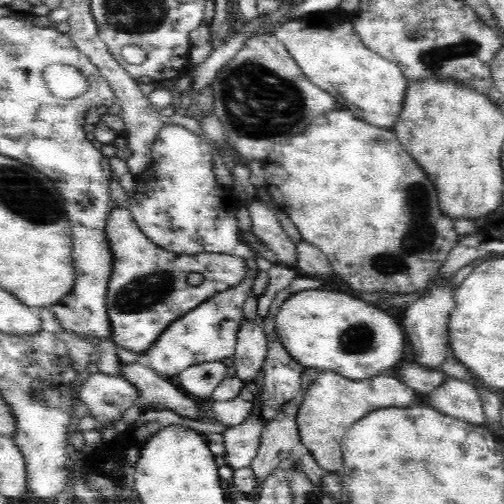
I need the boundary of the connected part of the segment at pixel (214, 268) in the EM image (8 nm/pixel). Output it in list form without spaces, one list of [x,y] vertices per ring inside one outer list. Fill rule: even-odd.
[[[112,206],[105,233],[114,258],[106,306],[111,324],[110,338],[119,349],[139,354],[147,351],[175,320],[208,297],[216,296],[216,292],[224,292],[244,280],[244,259],[220,252],[168,252],[147,237],[126,207]],[[190,274],[202,274],[204,280],[197,286],[188,284]]]

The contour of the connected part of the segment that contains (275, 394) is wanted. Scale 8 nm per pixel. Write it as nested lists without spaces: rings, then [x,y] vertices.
[[[301,276],[294,278],[294,282],[288,286],[288,288],[284,288],[284,290],[280,290],[278,294],[276,294],[276,298],[272,300],[272,304],[270,304],[268,309],[268,316],[265,319],[261,320],[262,322],[262,331],[266,335],[267,341],[267,355],[264,362],[264,397],[267,399],[274,400],[278,402],[280,405],[284,405],[286,403],[290,403],[296,396],[297,393],[300,393],[303,388],[303,373],[305,372],[305,368],[300,365],[292,356],[289,355],[289,352],[280,344],[278,340],[277,334],[275,333],[275,317],[280,310],[280,306],[282,303],[294,293],[298,293],[303,290],[308,289],[316,289],[316,288],[324,288],[328,290],[333,290],[337,288],[331,281],[322,280],[321,278],[310,278],[306,276]]]

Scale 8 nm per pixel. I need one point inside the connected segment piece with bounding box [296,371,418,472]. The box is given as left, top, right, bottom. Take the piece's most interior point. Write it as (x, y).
(333, 404)

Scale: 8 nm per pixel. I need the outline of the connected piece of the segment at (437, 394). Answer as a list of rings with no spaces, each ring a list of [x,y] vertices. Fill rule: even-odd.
[[[446,378],[442,386],[428,394],[428,404],[437,411],[474,425],[485,422],[479,390],[472,383],[458,378]]]

